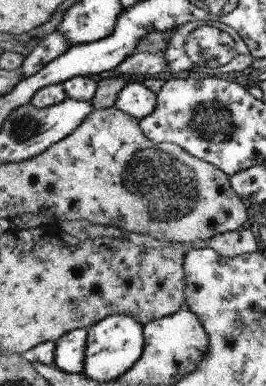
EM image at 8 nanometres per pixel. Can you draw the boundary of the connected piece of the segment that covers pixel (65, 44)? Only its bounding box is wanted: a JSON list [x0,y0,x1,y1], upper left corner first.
[19,30,72,78]

